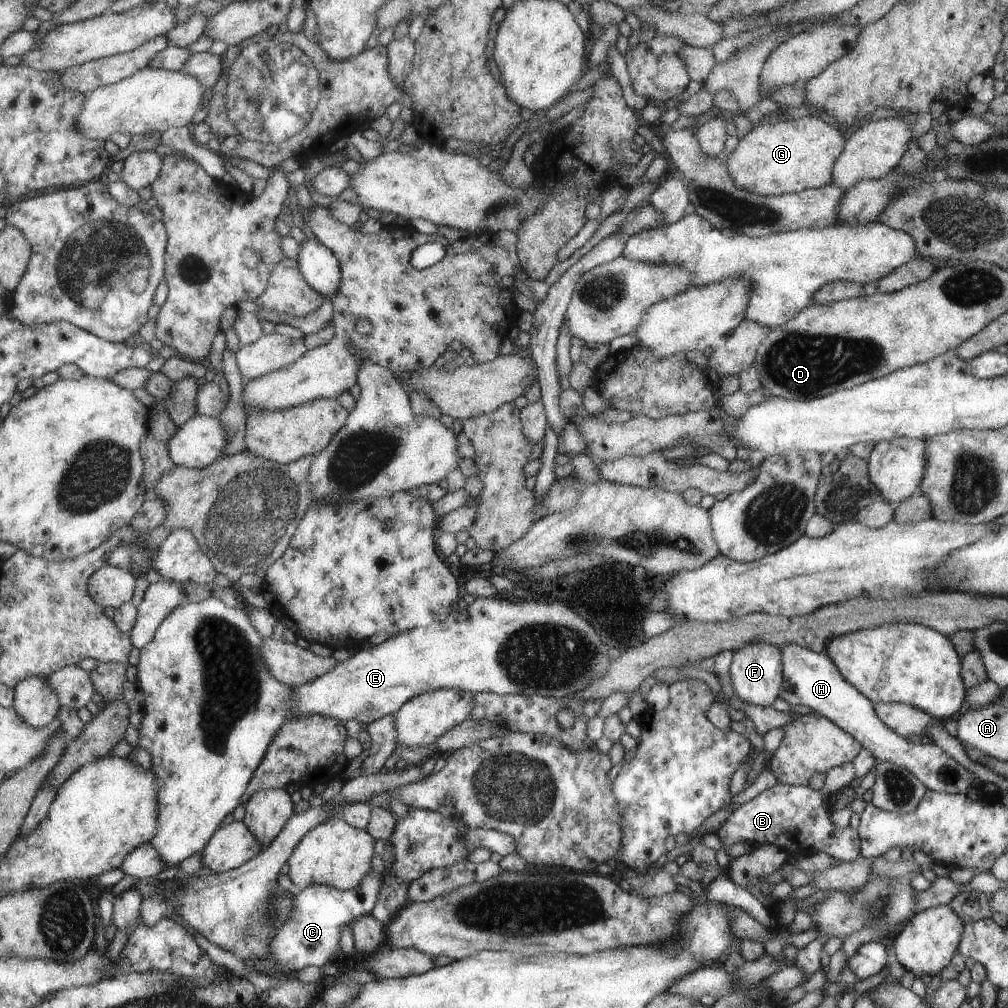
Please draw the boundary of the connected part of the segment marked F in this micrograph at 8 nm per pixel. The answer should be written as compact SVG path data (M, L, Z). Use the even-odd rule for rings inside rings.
M763 642L743 645L732 654L729 676L731 678L733 693L739 696L743 702L753 706L769 707L778 697L783 683L783 665L779 658L779 650L776 645Z

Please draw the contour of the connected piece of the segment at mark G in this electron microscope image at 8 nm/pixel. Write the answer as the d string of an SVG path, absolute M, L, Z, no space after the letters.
M804 116L793 120L771 121L758 123L737 139L733 152L722 155L722 160L728 166L729 178L735 188L741 188L757 195L780 195L804 191L805 188L823 188L832 183L832 167L836 164L841 151L844 150L845 140L839 129L825 123L819 117Z

